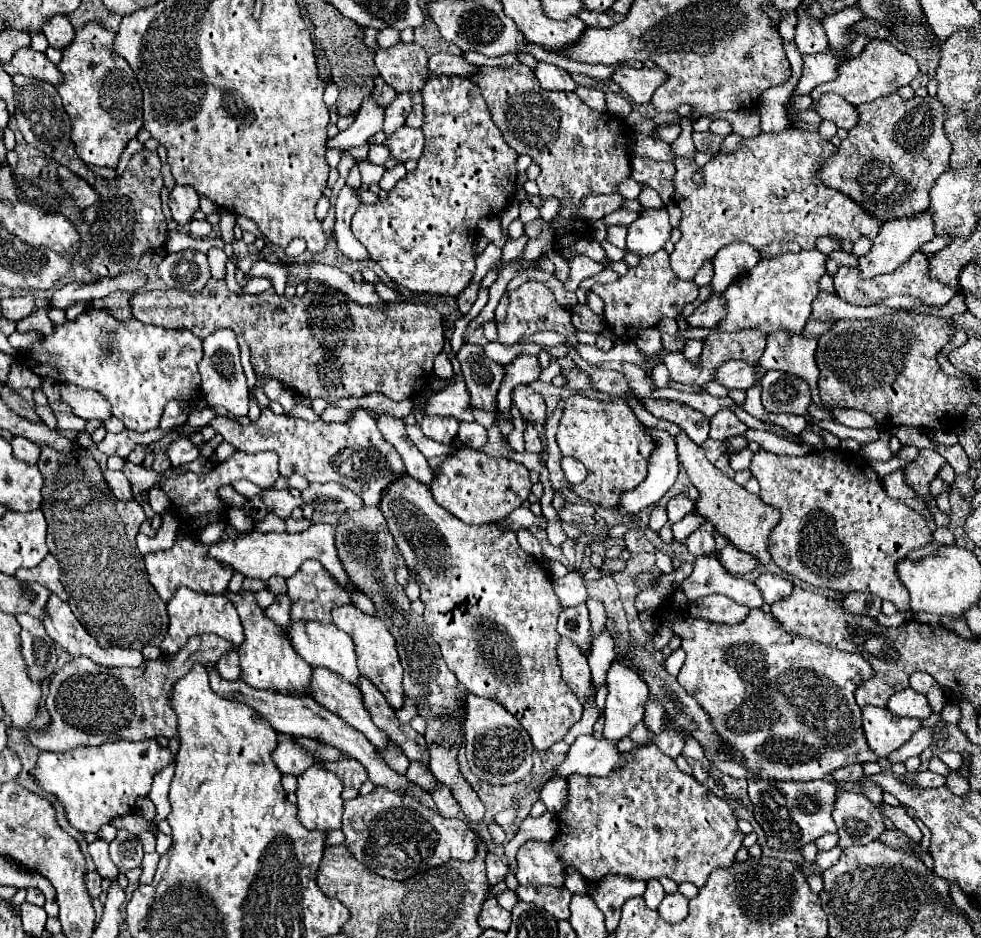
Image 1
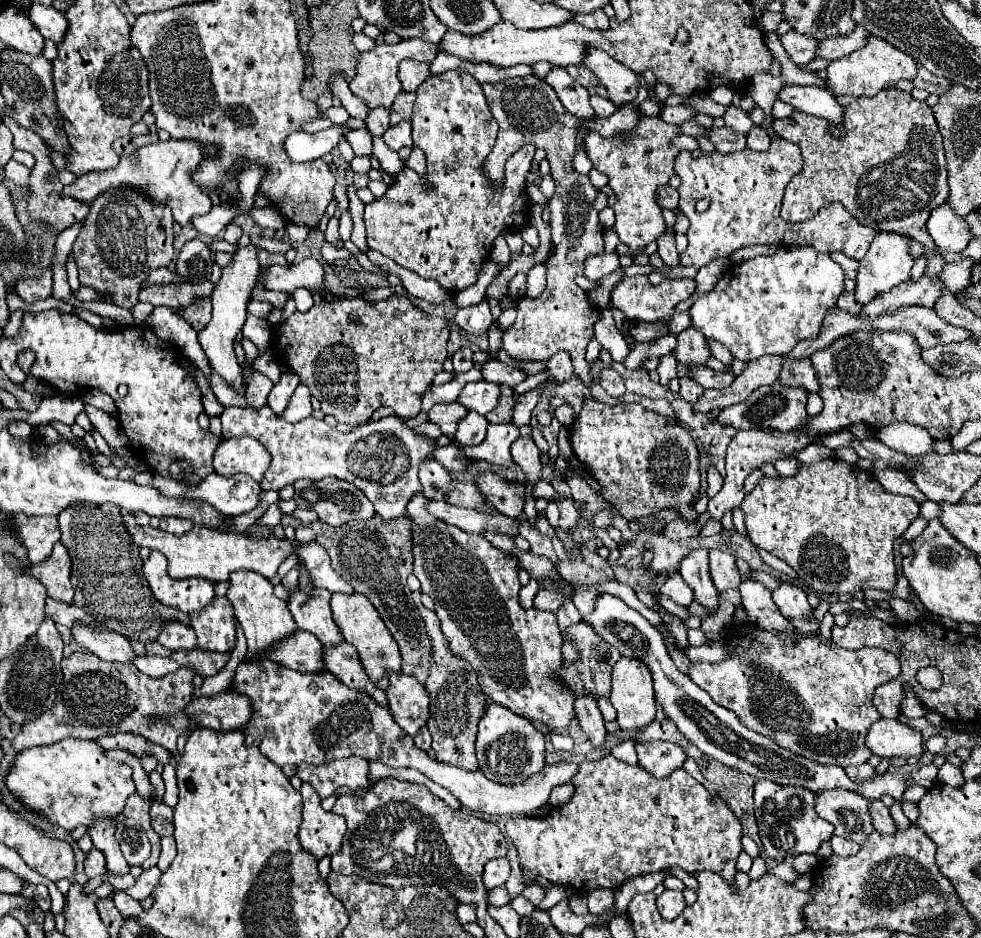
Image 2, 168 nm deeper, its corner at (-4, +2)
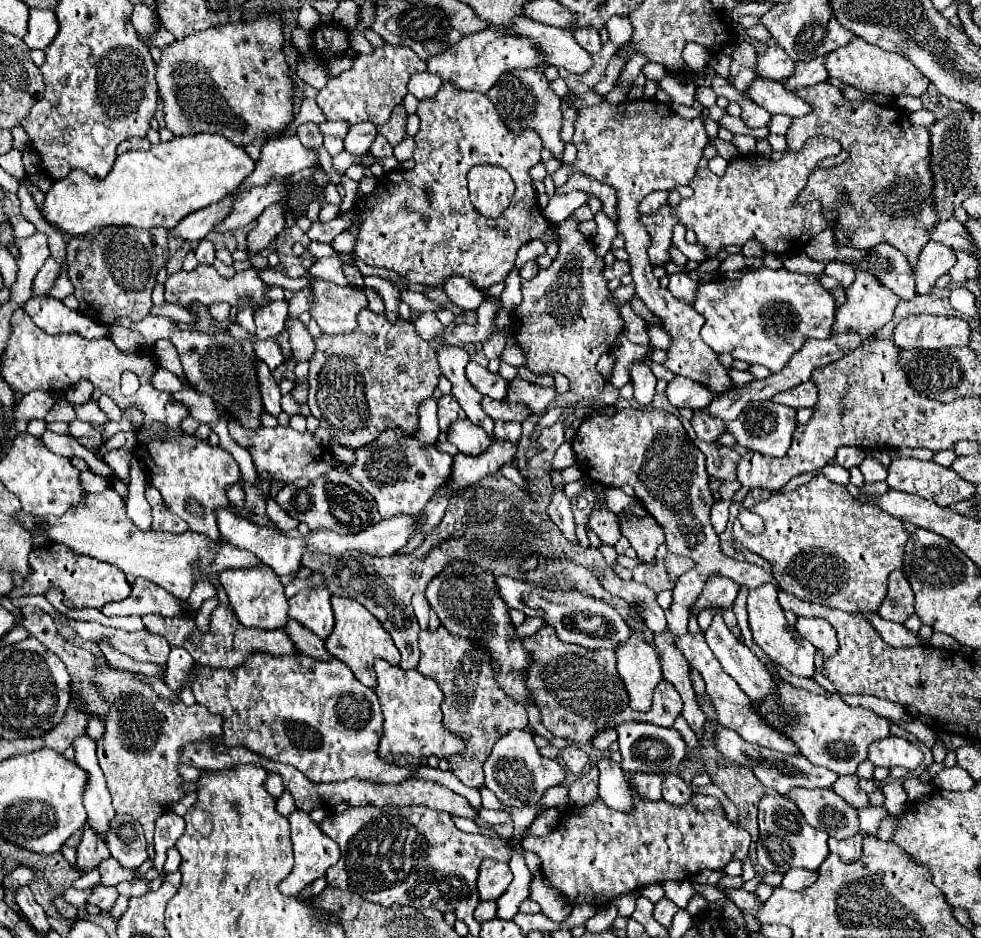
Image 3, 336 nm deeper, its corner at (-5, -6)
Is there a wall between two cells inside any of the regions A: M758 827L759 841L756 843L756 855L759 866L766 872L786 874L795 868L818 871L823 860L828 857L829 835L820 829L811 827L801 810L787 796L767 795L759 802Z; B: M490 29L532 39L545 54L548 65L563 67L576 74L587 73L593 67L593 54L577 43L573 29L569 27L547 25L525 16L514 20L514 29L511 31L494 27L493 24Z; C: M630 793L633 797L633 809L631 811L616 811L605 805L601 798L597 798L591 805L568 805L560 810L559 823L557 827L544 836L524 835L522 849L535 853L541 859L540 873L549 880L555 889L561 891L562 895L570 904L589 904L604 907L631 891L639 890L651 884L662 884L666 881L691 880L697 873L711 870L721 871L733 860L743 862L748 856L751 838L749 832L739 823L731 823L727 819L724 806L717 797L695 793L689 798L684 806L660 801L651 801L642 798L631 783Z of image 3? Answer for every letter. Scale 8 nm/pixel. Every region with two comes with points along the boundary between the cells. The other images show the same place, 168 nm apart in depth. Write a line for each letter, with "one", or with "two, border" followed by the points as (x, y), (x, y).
A: one
B: one
C: one

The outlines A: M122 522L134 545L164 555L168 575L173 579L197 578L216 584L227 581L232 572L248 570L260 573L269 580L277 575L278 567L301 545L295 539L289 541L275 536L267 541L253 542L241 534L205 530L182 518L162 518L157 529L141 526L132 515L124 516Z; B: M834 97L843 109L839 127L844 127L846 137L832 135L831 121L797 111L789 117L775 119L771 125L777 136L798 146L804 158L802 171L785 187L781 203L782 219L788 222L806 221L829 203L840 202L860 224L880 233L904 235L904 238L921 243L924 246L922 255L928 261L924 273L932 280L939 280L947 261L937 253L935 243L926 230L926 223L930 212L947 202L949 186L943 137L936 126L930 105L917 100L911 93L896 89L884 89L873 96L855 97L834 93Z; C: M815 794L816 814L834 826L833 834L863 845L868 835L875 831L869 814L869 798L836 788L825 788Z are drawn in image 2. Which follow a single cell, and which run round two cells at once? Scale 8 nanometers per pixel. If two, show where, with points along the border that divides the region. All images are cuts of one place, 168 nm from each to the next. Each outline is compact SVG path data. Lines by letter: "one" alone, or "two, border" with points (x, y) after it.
A: two, border (193, 526), (182, 534), (158, 528)
B: one
C: one

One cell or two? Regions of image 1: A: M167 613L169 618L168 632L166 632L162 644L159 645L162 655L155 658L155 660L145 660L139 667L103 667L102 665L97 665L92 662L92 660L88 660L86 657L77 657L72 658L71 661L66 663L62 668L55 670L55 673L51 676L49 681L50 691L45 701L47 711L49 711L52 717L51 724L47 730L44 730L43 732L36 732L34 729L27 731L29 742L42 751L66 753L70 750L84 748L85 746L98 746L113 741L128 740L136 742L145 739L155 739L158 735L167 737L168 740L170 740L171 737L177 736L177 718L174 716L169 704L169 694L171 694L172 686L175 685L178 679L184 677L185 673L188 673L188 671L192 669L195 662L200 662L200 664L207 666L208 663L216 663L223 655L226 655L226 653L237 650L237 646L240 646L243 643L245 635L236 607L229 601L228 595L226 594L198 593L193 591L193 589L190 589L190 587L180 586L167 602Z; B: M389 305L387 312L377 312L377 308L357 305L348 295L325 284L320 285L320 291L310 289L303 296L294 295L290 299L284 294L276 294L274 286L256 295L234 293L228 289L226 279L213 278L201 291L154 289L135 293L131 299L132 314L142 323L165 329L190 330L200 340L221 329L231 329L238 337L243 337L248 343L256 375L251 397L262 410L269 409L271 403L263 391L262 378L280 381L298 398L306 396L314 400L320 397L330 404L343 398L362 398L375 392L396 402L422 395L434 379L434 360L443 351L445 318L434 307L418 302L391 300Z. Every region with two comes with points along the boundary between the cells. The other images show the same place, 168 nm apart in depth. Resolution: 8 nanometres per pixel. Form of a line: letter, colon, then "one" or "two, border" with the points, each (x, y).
A: two, border (236, 646), (229, 640), (212, 632), (205, 632), (191, 636), (175, 652), (162, 653)
B: one

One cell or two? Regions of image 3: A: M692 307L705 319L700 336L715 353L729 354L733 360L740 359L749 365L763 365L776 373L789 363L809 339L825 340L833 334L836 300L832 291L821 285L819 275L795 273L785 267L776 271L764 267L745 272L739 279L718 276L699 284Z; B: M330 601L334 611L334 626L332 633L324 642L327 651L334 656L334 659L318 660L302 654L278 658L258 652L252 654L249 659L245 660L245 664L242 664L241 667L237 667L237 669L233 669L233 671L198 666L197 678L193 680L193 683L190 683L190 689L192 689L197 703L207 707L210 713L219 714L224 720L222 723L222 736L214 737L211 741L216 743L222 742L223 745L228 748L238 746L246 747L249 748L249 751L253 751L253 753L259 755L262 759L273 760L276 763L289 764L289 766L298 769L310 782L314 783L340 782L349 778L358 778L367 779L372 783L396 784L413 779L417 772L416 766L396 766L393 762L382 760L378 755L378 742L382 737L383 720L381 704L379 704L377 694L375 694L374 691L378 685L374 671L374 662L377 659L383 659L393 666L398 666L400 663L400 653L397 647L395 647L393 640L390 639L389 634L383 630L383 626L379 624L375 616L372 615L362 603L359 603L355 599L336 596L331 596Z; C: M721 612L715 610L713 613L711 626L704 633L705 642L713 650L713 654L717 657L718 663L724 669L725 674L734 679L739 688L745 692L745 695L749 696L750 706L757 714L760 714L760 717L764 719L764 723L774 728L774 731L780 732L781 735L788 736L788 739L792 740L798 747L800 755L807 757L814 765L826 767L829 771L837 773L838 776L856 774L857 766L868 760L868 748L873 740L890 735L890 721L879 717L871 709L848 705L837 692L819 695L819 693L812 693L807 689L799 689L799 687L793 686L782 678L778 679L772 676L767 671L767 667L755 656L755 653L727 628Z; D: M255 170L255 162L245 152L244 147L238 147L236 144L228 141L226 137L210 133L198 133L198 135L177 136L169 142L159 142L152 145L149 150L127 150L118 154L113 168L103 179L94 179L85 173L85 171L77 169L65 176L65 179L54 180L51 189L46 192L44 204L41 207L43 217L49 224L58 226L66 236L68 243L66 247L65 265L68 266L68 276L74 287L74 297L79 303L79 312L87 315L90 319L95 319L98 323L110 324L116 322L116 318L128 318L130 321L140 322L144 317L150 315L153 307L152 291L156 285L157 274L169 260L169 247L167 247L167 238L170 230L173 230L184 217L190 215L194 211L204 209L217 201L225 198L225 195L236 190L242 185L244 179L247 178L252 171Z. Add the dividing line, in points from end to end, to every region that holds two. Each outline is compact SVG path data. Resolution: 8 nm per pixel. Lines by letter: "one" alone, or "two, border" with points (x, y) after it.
A: one
B: two, border (334, 658), (338, 658), (357, 679), (373, 690)
C: two, border (773, 676), (775, 691), (761, 701), (750, 700)
D: two, border (168, 231), (161, 226), (137, 229), (129, 225), (105, 225), (94, 236), (69, 237)

